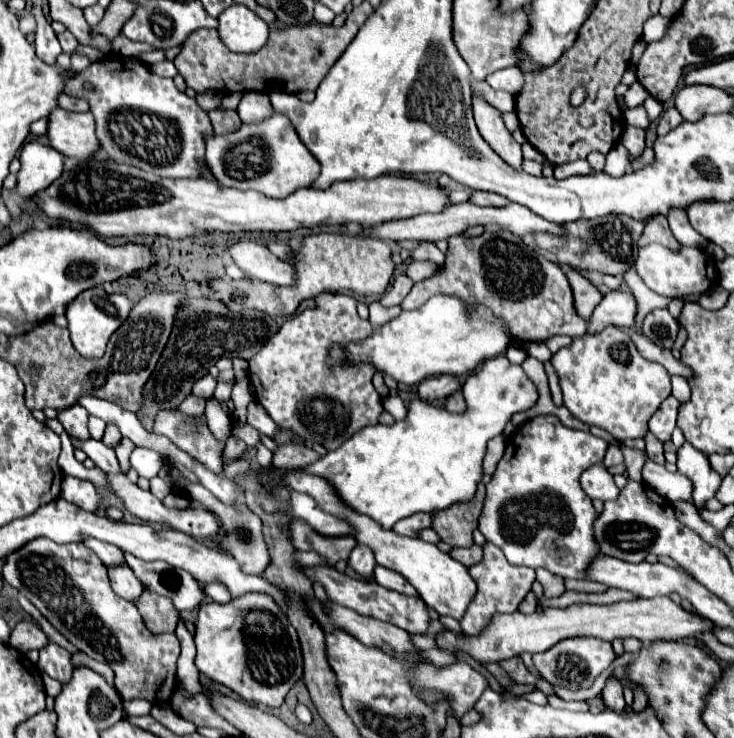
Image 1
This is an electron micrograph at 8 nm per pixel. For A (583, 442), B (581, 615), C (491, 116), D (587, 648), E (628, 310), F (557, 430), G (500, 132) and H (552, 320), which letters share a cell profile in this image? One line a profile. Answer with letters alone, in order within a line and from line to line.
A F
B
C G
D
E
H

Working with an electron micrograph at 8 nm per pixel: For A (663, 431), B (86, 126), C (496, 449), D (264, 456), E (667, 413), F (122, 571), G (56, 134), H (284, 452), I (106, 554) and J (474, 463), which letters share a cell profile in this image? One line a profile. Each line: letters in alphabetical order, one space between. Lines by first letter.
A E
B G
C
D
F
H
I
J

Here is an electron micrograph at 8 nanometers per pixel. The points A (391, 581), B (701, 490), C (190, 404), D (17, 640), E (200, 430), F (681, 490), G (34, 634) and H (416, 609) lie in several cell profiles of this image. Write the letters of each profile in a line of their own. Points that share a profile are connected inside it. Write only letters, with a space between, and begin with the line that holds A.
A
B
C
D G
E
F
H

